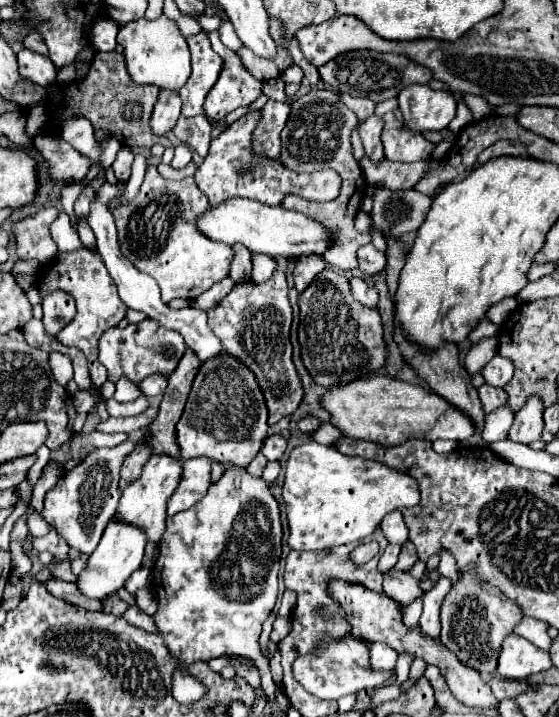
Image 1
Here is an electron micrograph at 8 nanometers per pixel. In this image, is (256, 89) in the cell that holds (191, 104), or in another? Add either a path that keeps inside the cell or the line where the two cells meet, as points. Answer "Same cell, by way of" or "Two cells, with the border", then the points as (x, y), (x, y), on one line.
Two cells, with the border (205, 115), (204, 101), (210, 89), (216, 84), (223, 63), (222, 58), (212, 49), (208, 34)

